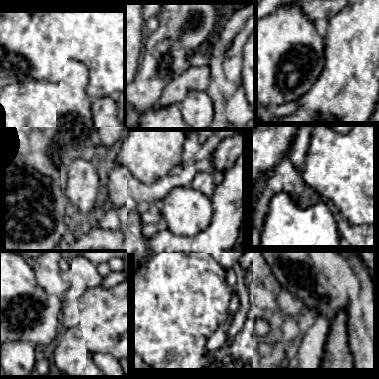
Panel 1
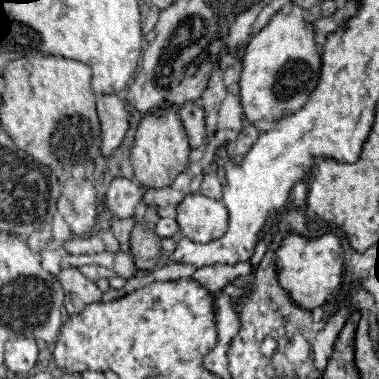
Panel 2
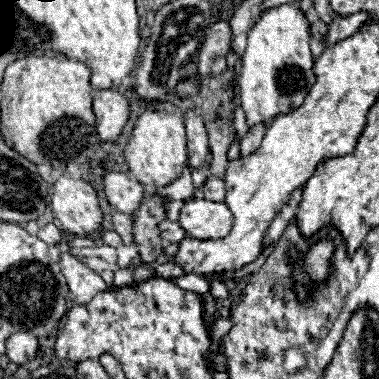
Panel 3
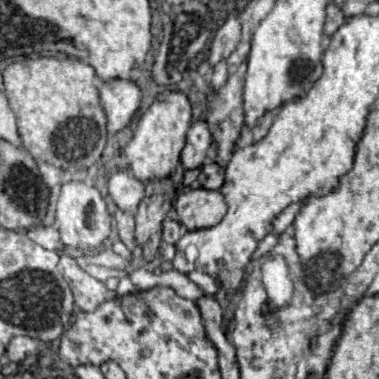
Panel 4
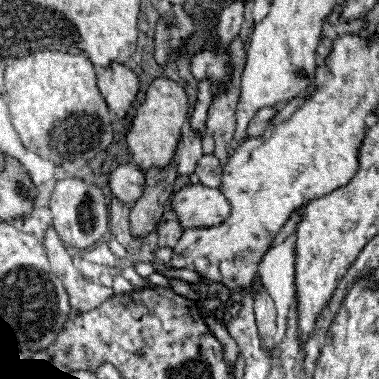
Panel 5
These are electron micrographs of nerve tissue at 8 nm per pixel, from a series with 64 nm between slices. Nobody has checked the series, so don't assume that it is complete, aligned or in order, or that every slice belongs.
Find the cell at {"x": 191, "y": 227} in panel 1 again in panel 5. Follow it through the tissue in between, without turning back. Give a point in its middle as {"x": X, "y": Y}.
{"x": 198, "y": 205}

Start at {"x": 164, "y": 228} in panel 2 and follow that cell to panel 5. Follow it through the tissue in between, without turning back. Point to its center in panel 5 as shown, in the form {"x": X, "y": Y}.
{"x": 171, "y": 232}

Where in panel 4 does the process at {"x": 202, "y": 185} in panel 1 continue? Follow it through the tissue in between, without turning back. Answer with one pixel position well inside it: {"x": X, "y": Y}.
{"x": 212, "y": 175}

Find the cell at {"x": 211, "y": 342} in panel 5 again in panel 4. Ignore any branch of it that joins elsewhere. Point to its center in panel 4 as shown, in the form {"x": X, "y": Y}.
{"x": 158, "y": 341}

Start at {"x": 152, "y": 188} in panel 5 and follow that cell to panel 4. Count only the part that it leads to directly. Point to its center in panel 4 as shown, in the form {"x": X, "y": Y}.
{"x": 158, "y": 201}

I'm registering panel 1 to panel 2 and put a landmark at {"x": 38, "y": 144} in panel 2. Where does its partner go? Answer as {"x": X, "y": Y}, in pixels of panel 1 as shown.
{"x": 37, "y": 154}

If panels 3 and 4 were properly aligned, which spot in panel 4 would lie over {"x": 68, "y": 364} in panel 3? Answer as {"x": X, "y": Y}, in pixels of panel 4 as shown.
{"x": 71, "y": 368}

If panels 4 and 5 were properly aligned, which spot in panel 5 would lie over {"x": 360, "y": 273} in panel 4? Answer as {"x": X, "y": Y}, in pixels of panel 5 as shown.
{"x": 354, "y": 273}

